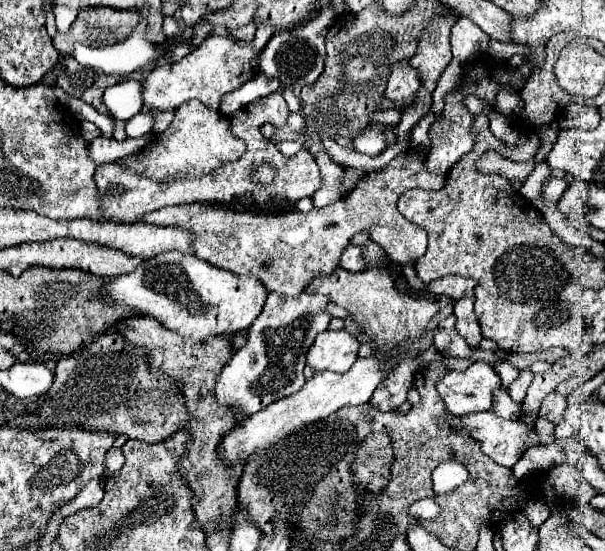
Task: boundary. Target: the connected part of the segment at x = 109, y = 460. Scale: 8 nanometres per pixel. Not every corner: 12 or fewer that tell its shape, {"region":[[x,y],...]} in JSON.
{"region":[[110,448],[106,454],[104,476],[116,472],[124,464],[122,450]]}

